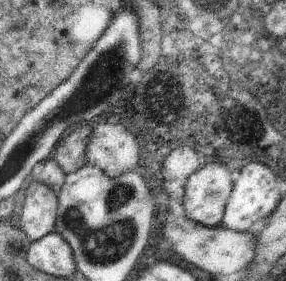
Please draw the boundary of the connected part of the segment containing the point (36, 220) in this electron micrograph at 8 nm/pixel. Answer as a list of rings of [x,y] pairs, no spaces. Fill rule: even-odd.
[[[36,179],[28,186],[19,217],[20,228],[32,242],[54,229],[58,212],[58,194]]]

